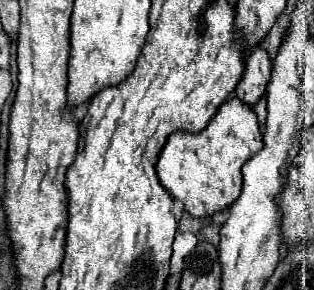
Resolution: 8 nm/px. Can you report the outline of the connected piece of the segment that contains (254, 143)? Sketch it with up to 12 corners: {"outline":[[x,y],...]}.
{"outline":[[237,97],[173,133],[159,183],[191,217],[229,209],[263,147]]}

